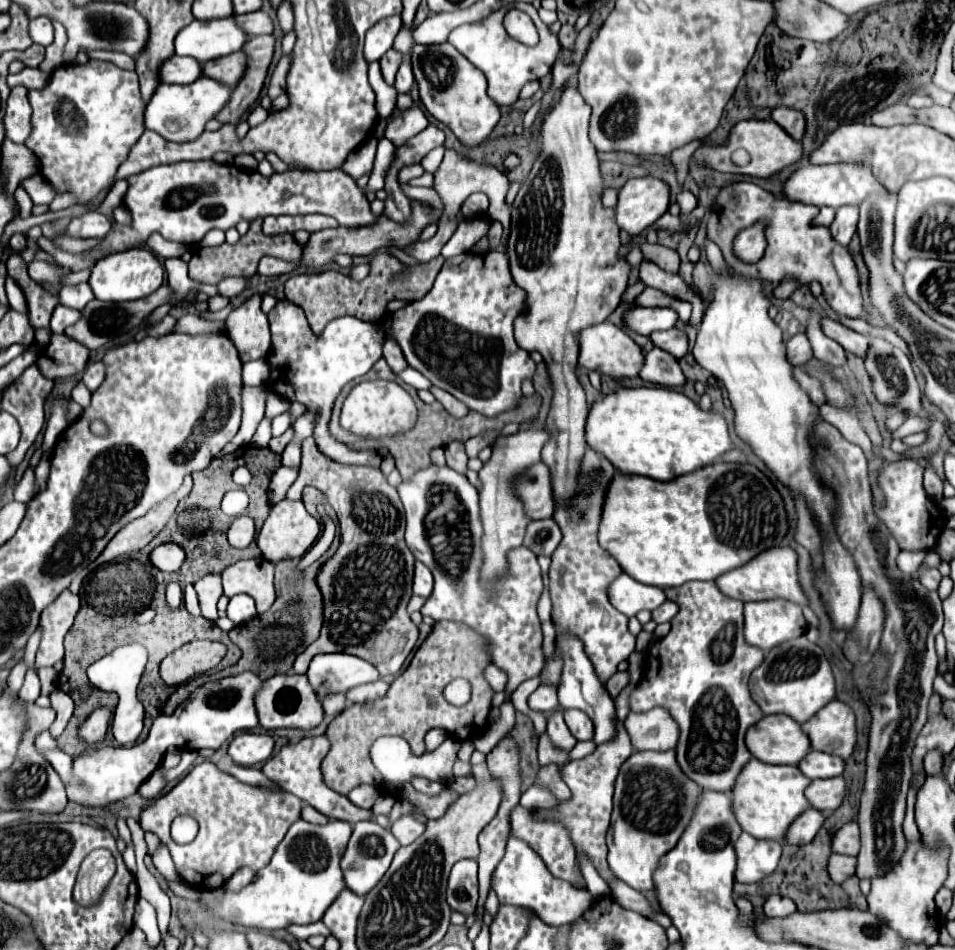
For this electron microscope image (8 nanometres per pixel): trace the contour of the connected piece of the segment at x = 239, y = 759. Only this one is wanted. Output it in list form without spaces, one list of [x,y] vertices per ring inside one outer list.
[[[237,734],[229,744],[229,756],[241,766],[263,764],[273,752],[273,738],[269,734]]]

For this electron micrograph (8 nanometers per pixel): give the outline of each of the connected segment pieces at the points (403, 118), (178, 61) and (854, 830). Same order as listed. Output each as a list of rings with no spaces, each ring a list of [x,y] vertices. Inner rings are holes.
[[[413,106],[413,108],[401,112],[399,118],[389,122],[389,126],[385,130],[385,138],[389,138],[395,146],[403,146],[409,138],[413,138],[415,134],[425,130],[427,124],[429,124],[429,120],[427,120],[425,112],[417,106]]]
[[[171,56],[159,64],[159,82],[163,84],[191,84],[203,74],[195,58]]]
[[[847,822],[831,836],[831,850],[837,854],[857,856],[859,854],[859,826],[857,822]]]

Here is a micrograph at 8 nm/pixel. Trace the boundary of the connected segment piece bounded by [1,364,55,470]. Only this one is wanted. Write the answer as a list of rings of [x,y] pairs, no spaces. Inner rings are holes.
[[[33,364],[33,366],[29,366],[13,384],[9,384],[9,386],[3,390],[1,408],[3,408],[5,412],[9,412],[11,416],[15,416],[15,420],[19,422],[19,428],[21,428],[21,442],[19,442],[19,448],[17,448],[15,452],[9,452],[9,454],[7,454],[9,464],[11,464],[11,470],[15,470],[15,468],[23,462],[23,456],[27,454],[29,446],[35,442],[35,438],[37,438],[37,434],[39,434],[39,430],[41,430],[41,426],[43,426],[43,404],[45,404],[45,400],[49,398],[51,390],[53,390],[53,384],[55,384],[55,382],[49,380],[49,378],[45,378],[45,376],[39,372],[37,364]]]

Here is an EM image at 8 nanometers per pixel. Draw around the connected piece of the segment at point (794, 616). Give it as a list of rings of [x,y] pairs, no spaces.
[[[783,598],[759,600],[745,604],[745,638],[761,650],[797,638],[805,632],[807,624],[801,606]]]

